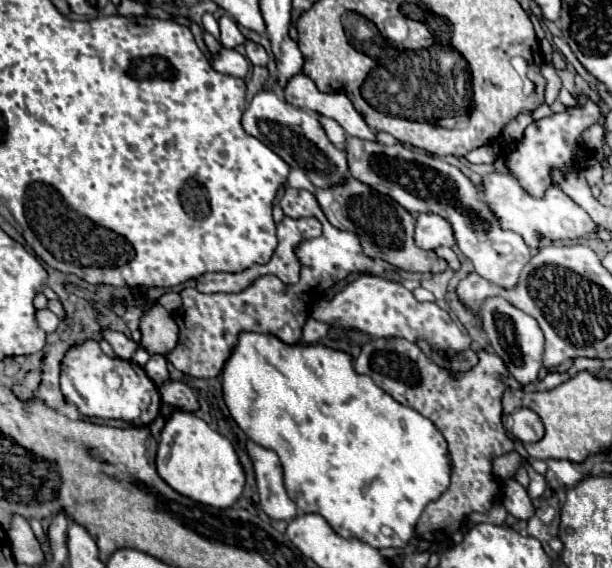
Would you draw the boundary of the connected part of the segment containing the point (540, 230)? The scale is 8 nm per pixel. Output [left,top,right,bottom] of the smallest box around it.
[482,173,596,247]

